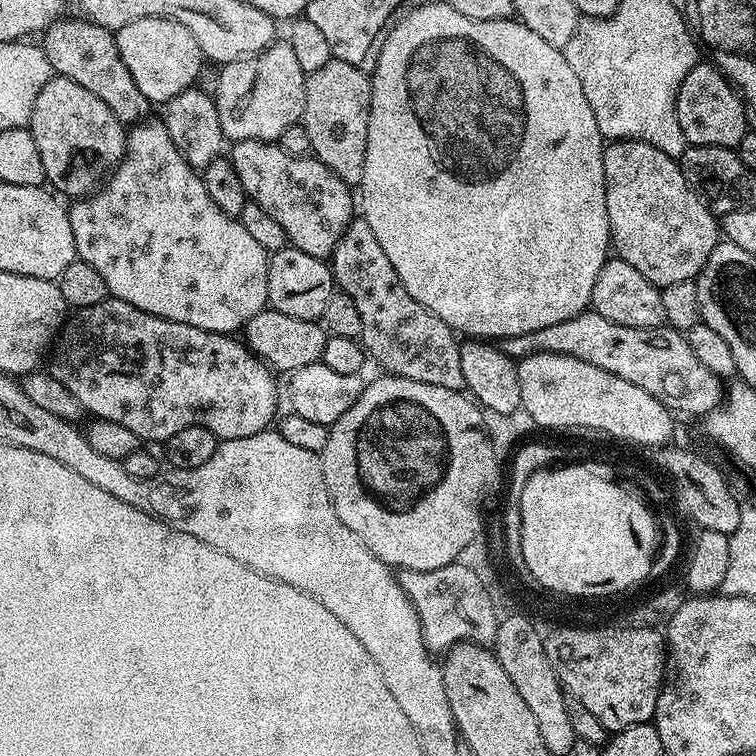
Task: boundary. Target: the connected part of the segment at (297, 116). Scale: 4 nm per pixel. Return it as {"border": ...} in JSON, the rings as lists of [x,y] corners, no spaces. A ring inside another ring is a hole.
{"border":[[[273,42],[254,56],[244,56],[223,65],[216,80],[214,99],[218,122],[222,122],[225,141],[279,141],[292,124],[301,123],[304,114],[306,74],[298,66],[298,57],[286,42]]]}

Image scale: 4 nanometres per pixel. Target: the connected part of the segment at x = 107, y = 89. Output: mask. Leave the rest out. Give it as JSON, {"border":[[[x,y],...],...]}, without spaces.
{"border":[[[88,18],[64,19],[53,20],[43,33],[42,47],[53,73],[70,78],[70,82],[78,82],[78,86],[90,90],[90,94],[97,98],[102,98],[102,102],[110,106],[121,124],[132,126],[143,121],[149,115],[150,104],[144,99],[138,86],[134,86],[134,78],[130,78],[130,72],[126,70],[126,64],[118,54],[115,35]]]}

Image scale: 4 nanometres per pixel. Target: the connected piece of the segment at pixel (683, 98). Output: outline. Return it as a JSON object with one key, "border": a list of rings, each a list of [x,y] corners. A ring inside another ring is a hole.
{"border":[[[698,62],[686,78],[676,95],[678,126],[682,126],[685,141],[692,146],[718,146],[735,149],[749,131],[750,119],[746,105],[731,80],[720,71],[715,63]]]}

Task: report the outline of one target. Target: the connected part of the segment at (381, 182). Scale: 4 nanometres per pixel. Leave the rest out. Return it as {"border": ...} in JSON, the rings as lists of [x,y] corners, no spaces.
{"border":[[[442,2],[420,4],[413,12],[407,12],[387,29],[376,65],[370,73],[372,97],[366,130],[366,162],[358,185],[358,192],[364,195],[362,218],[370,222],[374,238],[378,238],[386,258],[390,258],[390,266],[394,266],[394,274],[398,274],[402,286],[406,286],[410,298],[422,302],[430,314],[438,314],[438,318],[454,330],[468,328],[468,336],[472,338],[503,338],[530,334],[546,326],[555,326],[557,322],[566,322],[566,318],[574,318],[591,305],[596,275],[610,256],[610,222],[606,214],[604,181],[606,141],[598,130],[590,102],[586,102],[586,94],[582,94],[578,74],[574,74],[561,49],[538,38],[534,30],[515,18],[471,20]]]}

